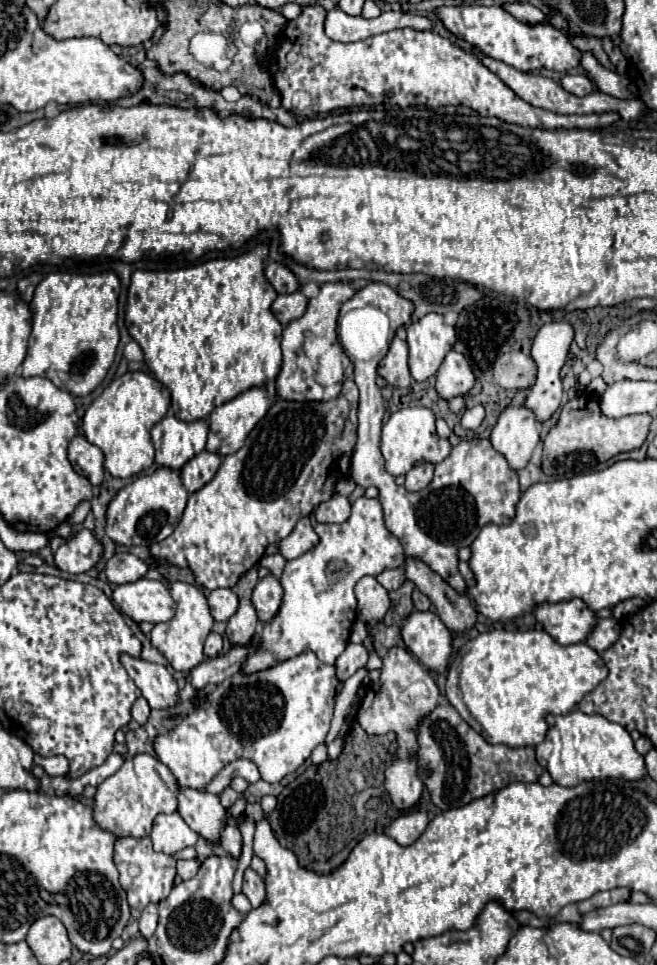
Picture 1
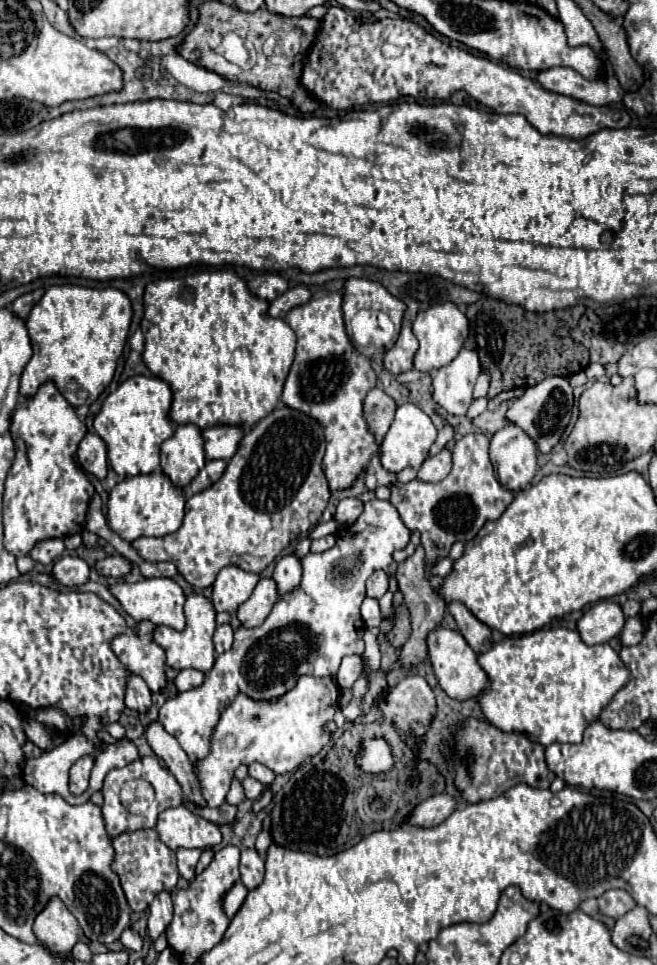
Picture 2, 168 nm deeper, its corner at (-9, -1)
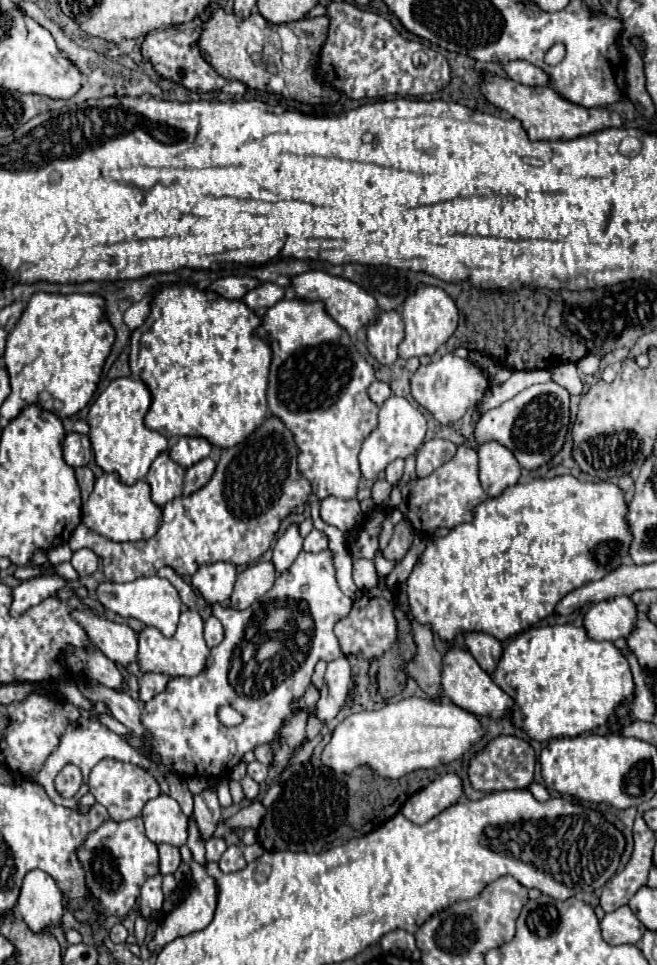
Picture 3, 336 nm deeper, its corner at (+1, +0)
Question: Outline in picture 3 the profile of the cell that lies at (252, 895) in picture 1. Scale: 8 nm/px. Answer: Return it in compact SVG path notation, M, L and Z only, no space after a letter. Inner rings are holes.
M229 846L229 848L223 852L221 860L219 860L219 868L221 868L221 872L225 872L225 874L243 870L245 866L247 866L247 862L245 862L243 850L241 850L239 846Z

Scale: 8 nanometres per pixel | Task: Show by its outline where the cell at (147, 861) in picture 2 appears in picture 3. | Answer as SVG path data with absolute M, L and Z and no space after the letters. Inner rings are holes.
M141 818L103 822L97 830L89 832L85 844L77 850L77 856L85 868L85 882L89 884L91 896L107 914L115 916L125 916L135 906L143 882L159 872L159 852L157 846L145 836Z

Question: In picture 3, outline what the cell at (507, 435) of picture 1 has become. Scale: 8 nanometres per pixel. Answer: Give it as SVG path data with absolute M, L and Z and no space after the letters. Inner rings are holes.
M487 442L477 448L479 480L487 496L495 498L509 486L515 486L521 476L521 466L515 456L499 442Z

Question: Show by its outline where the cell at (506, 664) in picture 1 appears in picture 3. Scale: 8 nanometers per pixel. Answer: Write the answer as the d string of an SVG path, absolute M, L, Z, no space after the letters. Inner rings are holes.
M571 624L537 626L521 632L505 646L493 680L515 700L511 712L513 724L523 728L529 738L537 742L563 736L579 736L591 732L593 728L605 726L609 720L613 720L615 708L621 706L623 700L635 696L635 682L623 652L613 642L597 642L587 636L583 626L577 628Z

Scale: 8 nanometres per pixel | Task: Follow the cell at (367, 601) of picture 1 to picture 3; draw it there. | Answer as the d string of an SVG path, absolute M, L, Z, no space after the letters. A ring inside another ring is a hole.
M365 558L353 560L353 582L357 584L359 590L369 590L377 584L377 570L373 560Z

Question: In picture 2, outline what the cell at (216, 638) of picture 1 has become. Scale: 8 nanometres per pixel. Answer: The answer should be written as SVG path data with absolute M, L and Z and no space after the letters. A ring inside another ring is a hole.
M219 625L215 635L213 635L213 643L215 643L217 653L229 651L231 645L233 645L233 629L231 629L231 625Z

